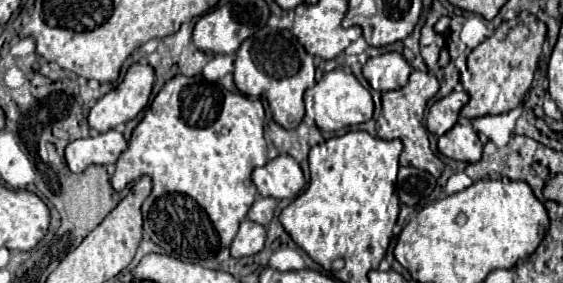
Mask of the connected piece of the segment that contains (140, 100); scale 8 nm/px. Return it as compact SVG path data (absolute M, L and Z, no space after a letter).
M134 63L124 81L112 89L108 95L98 99L90 109L88 123L96 131L110 131L120 123L134 119L146 105L152 95L154 69L148 63Z

